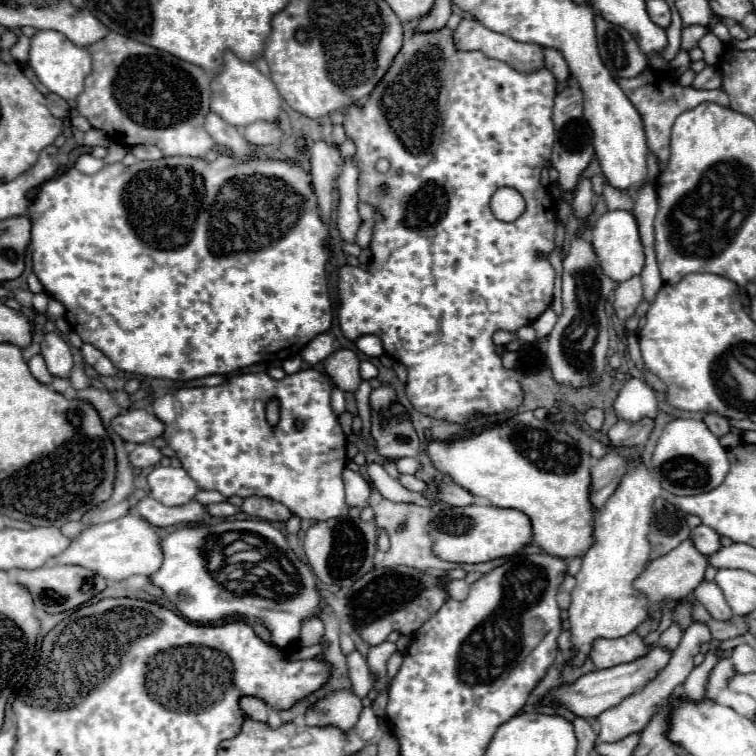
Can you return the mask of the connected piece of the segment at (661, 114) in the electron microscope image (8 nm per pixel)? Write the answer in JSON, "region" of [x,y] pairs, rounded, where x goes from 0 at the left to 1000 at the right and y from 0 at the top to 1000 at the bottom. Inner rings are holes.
{"region":[[[853,91],[848,99],[843,99],[837,104],[816,104],[816,110],[821,112],[824,123],[832,128],[835,136],[845,136],[845,152],[848,152],[851,165],[853,165],[856,192],[872,208],[874,224],[880,224],[882,210],[885,210],[885,181],[888,181],[890,160],[901,149],[906,149],[906,147],[911,147],[933,134],[943,134],[943,136],[951,136],[956,142],[964,139],[962,123],[956,118],[943,118],[943,120],[922,120],[917,115],[903,118],[896,112],[890,99],[885,99],[882,94],[869,94],[869,91]]]}

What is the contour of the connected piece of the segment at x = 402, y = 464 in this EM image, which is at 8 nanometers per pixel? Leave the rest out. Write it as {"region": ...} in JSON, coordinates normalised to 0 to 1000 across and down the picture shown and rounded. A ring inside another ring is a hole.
{"region":[[[528,607],[528,610],[525,610],[525,620],[528,620],[530,626],[544,626],[544,628],[549,628],[549,626],[554,626],[554,623],[560,620],[560,615],[557,615],[554,607]]]}

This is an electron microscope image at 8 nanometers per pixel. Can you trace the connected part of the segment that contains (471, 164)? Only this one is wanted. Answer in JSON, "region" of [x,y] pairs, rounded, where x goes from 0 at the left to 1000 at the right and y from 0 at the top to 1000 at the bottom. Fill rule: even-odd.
{"region":[[[586,36],[583,41],[570,41],[570,44],[562,44],[562,46],[560,44],[538,44],[533,65],[522,75],[517,91],[504,104],[504,110],[493,118],[485,136],[478,144],[467,142],[467,139],[454,144],[454,149],[459,152],[454,168],[459,173],[459,181],[464,181],[470,194],[472,194],[470,213],[472,213],[475,229],[478,229],[475,231],[475,263],[488,266],[491,271],[496,271],[504,279],[507,292],[501,292],[496,298],[496,308],[493,308],[493,316],[491,316],[491,324],[488,324],[488,329],[493,335],[493,345],[491,345],[488,356],[464,356],[464,353],[448,356],[448,396],[451,396],[451,409],[448,409],[448,417],[446,417],[448,430],[451,430],[454,443],[459,448],[464,448],[464,451],[470,451],[472,446],[478,446],[483,440],[493,440],[507,451],[507,459],[509,459],[512,470],[538,485],[536,520],[538,520],[538,528],[544,530],[544,536],[552,544],[557,544],[560,549],[586,554],[586,557],[594,557],[594,560],[604,560],[604,562],[618,562],[620,557],[626,557],[634,549],[660,549],[665,544],[684,541],[692,533],[692,515],[689,515],[689,509],[684,504],[684,493],[679,488],[665,485],[663,472],[655,467],[655,454],[652,454],[649,446],[660,435],[684,438],[692,430],[702,430],[721,409],[726,409],[729,396],[731,396],[734,356],[726,348],[726,335],[734,327],[731,311],[734,311],[737,269],[729,261],[729,253],[716,247],[710,234],[713,234],[716,221],[721,218],[724,208],[729,205],[729,194],[731,194],[731,187],[734,187],[731,157],[729,157],[734,112],[737,112],[737,107],[724,91],[713,91],[710,97],[687,97],[687,94],[676,91],[665,81],[644,78],[636,67],[607,70],[602,65],[602,60],[599,60],[599,41]],[[504,208],[509,208],[515,213],[515,218],[517,218],[515,226],[509,226],[509,229],[501,229],[496,224],[496,216]],[[565,216],[567,216],[565,226],[567,224],[570,237],[587,253],[557,253],[557,245],[560,245],[557,226],[560,226],[560,221]],[[660,247],[684,250],[692,258],[694,269],[697,269],[694,282],[679,295],[657,292],[652,287],[649,276],[647,276],[647,263]]]}

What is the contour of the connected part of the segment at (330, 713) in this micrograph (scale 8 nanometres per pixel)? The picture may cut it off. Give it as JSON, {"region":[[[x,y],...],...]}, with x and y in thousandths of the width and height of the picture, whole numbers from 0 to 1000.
{"region":[[[446,914],[411,935],[403,954],[409,962],[440,959],[454,970],[462,970],[464,964],[470,964],[478,940],[480,933],[472,919],[467,919],[464,914]]]}

